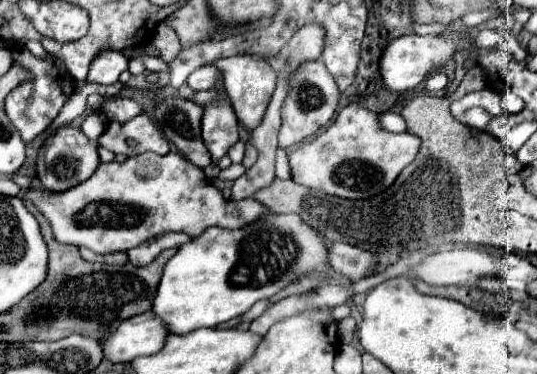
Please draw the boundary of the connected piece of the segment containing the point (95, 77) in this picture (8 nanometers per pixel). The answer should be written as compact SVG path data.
M115 50L101 52L89 68L87 82L109 86L109 84L115 84L119 80L119 74L123 70L127 70L127 58L121 52L115 52Z

